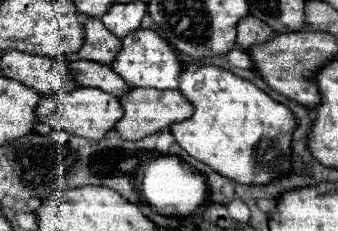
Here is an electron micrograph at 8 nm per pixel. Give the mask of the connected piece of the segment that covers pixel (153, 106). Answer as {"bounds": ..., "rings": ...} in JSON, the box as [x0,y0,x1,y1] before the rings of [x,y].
{"bounds":[115,87,193,141],"rings":[[[133,87],[133,89],[127,91],[127,95],[119,97],[119,103],[123,107],[123,117],[115,123],[115,131],[123,139],[129,139],[129,141],[137,141],[145,135],[163,131],[171,123],[183,121],[183,119],[191,117],[191,113],[193,113],[189,101],[179,91],[173,91],[173,89],[165,91],[165,89],[139,89],[139,87]]]}

